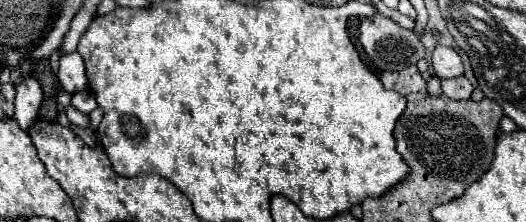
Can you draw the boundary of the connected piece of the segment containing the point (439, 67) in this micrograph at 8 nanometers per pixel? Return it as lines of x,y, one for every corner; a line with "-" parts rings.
436,45
434,53
432,53
432,67
434,67
436,77
440,77
440,79
454,79
454,77
464,75
462,59
452,47

